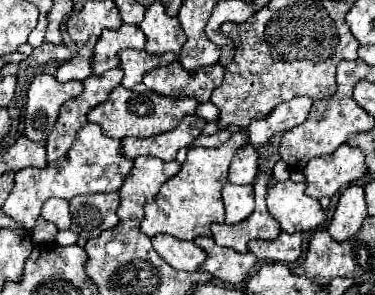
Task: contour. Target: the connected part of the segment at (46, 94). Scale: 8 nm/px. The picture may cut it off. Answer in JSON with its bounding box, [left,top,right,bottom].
[24,75,82,145]

